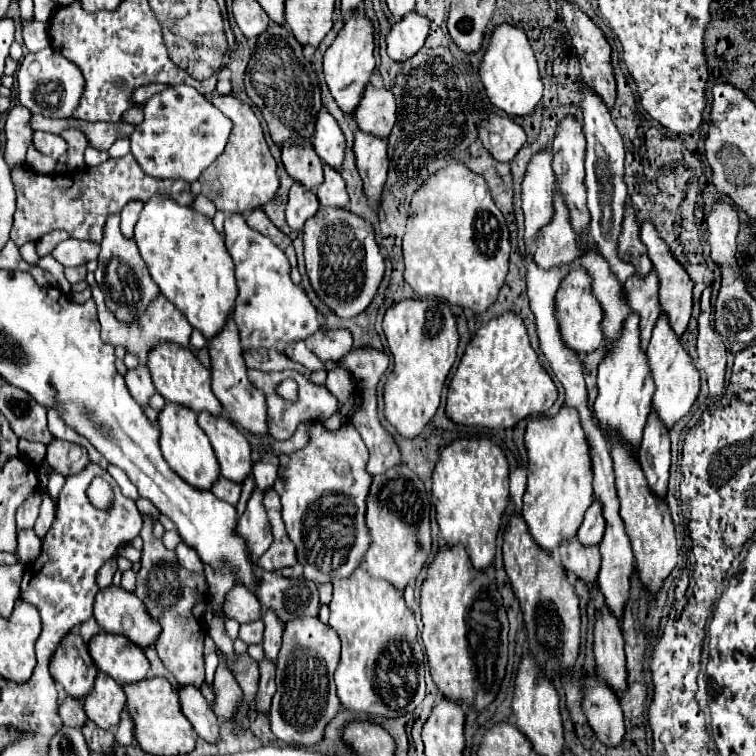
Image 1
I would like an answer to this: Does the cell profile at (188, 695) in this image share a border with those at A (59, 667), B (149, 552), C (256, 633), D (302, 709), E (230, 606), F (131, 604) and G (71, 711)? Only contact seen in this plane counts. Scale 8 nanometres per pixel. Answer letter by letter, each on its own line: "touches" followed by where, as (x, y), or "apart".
A: apart
B: touches (188, 683)
C: apart
D: apart
E: apart
F: apart
G: apart

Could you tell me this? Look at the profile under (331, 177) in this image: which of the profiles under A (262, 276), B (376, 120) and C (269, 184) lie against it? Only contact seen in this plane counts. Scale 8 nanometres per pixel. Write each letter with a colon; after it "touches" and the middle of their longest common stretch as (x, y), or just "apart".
A: apart
B: apart
C: apart

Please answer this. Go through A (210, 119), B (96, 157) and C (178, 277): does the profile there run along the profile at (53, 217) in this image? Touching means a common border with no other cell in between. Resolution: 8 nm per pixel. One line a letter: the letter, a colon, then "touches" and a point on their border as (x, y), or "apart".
A: touches (142, 169)
B: touches (98, 164)
C: touches (152, 197)

